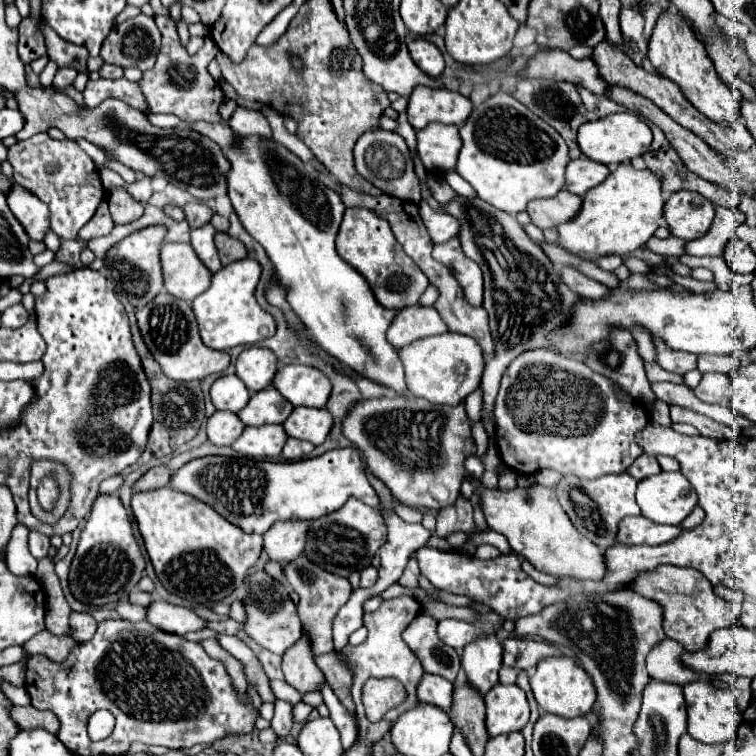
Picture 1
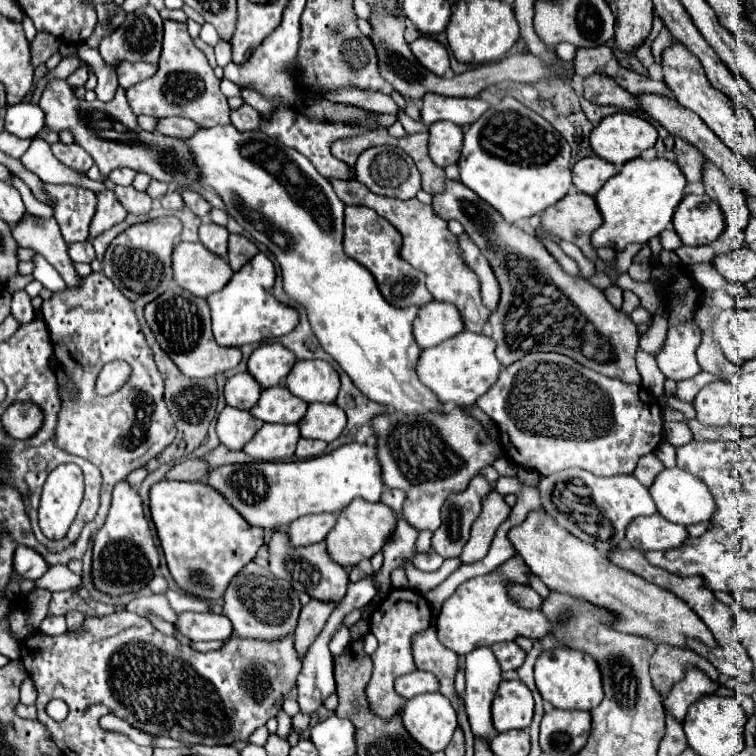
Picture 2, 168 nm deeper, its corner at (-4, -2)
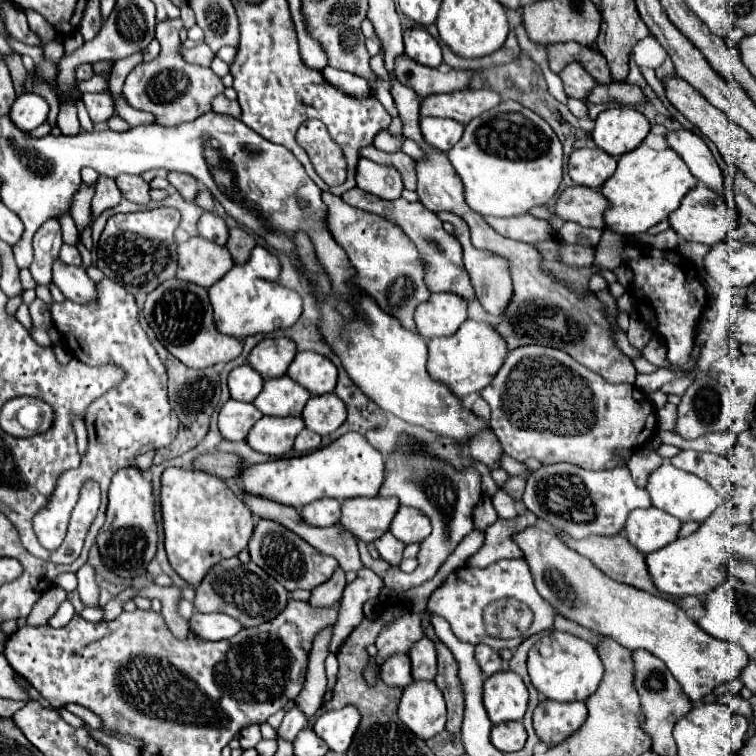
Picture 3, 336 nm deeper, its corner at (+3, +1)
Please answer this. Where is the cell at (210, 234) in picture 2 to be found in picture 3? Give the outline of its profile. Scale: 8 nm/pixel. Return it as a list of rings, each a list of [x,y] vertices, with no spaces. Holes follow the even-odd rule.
[[[206,211],[198,221],[198,235],[206,237],[210,241],[216,241],[218,245],[226,245],[226,241],[228,241],[226,221],[222,217],[218,217],[216,213]]]

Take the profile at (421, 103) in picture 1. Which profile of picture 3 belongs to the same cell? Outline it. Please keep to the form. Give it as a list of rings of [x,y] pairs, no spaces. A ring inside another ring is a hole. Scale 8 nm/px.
[[[460,89],[454,93],[428,95],[422,99],[420,115],[426,117],[448,117],[458,123],[468,123],[480,113],[496,107],[502,101],[500,93],[492,89]]]

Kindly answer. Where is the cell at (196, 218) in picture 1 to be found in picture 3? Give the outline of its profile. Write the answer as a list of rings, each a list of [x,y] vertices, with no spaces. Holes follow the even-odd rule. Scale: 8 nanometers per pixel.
[[[168,173],[168,181],[178,189],[178,193],[186,199],[192,201],[198,193],[198,185],[194,177],[188,177],[186,173]]]

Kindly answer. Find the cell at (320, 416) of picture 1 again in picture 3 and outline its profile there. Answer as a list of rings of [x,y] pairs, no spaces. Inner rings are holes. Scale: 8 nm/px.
[[[336,393],[314,395],[306,403],[302,419],[310,431],[316,431],[318,435],[328,435],[346,421],[346,405],[340,397],[336,397]]]

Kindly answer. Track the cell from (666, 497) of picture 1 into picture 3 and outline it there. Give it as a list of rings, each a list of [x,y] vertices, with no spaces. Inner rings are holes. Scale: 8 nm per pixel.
[[[664,461],[650,477],[648,477],[648,493],[652,499],[652,505],[658,509],[664,509],[666,513],[678,517],[684,521],[704,521],[718,505],[716,491],[698,475],[692,475],[688,471],[682,471],[678,467],[672,467],[670,461]]]

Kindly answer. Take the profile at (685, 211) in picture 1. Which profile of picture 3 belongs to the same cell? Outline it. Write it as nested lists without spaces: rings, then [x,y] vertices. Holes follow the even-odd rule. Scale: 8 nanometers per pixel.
[[[696,185],[690,193],[686,193],[684,201],[680,203],[680,209],[670,215],[670,227],[680,235],[684,241],[698,241],[704,245],[716,245],[728,237],[728,233],[736,227],[738,211],[732,209],[722,195],[712,191],[706,185]]]

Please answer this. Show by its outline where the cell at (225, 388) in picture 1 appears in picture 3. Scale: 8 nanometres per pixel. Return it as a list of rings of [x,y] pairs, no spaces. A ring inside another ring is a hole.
[[[248,363],[232,369],[228,377],[230,395],[232,399],[238,399],[238,401],[254,401],[262,391],[262,385],[264,385],[264,379]]]

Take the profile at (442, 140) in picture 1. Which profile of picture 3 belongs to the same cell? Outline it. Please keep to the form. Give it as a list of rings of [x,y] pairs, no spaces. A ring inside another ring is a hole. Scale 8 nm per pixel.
[[[422,117],[420,129],[422,129],[426,143],[430,143],[432,147],[436,147],[444,153],[452,145],[456,145],[456,141],[460,141],[460,137],[464,133],[462,123],[458,123],[454,119],[432,119],[432,117]]]

